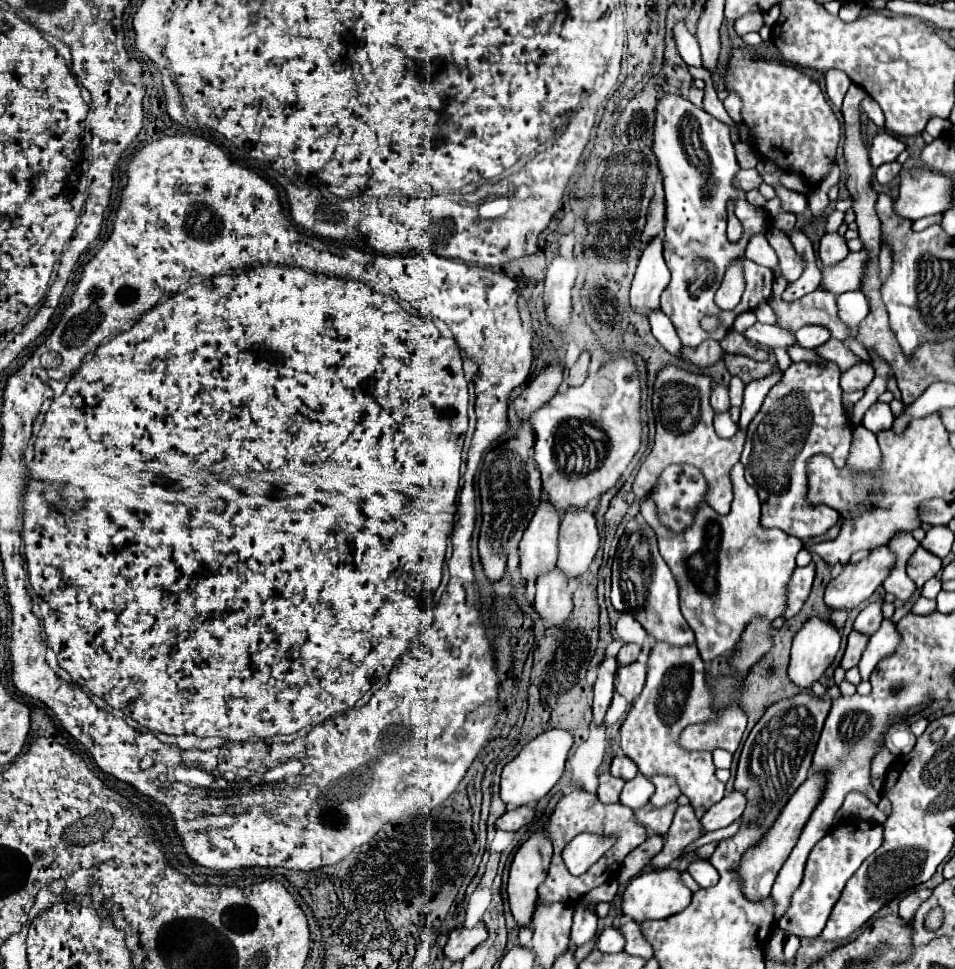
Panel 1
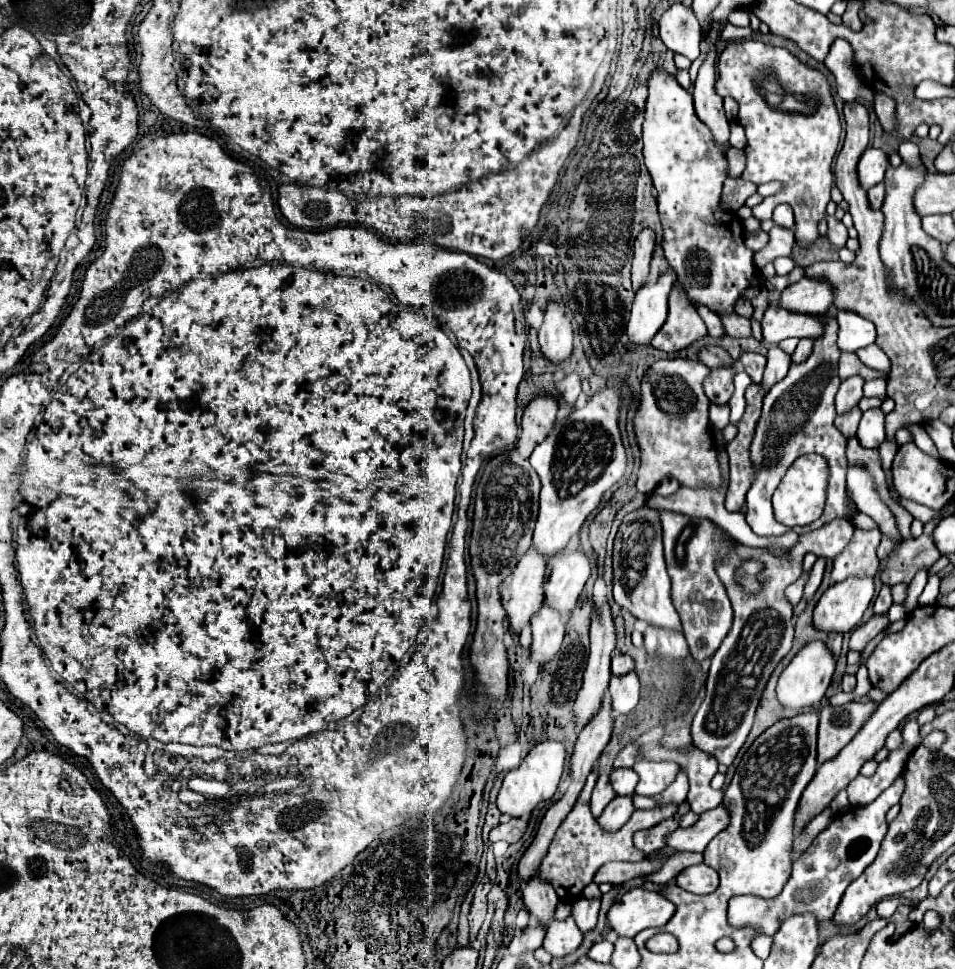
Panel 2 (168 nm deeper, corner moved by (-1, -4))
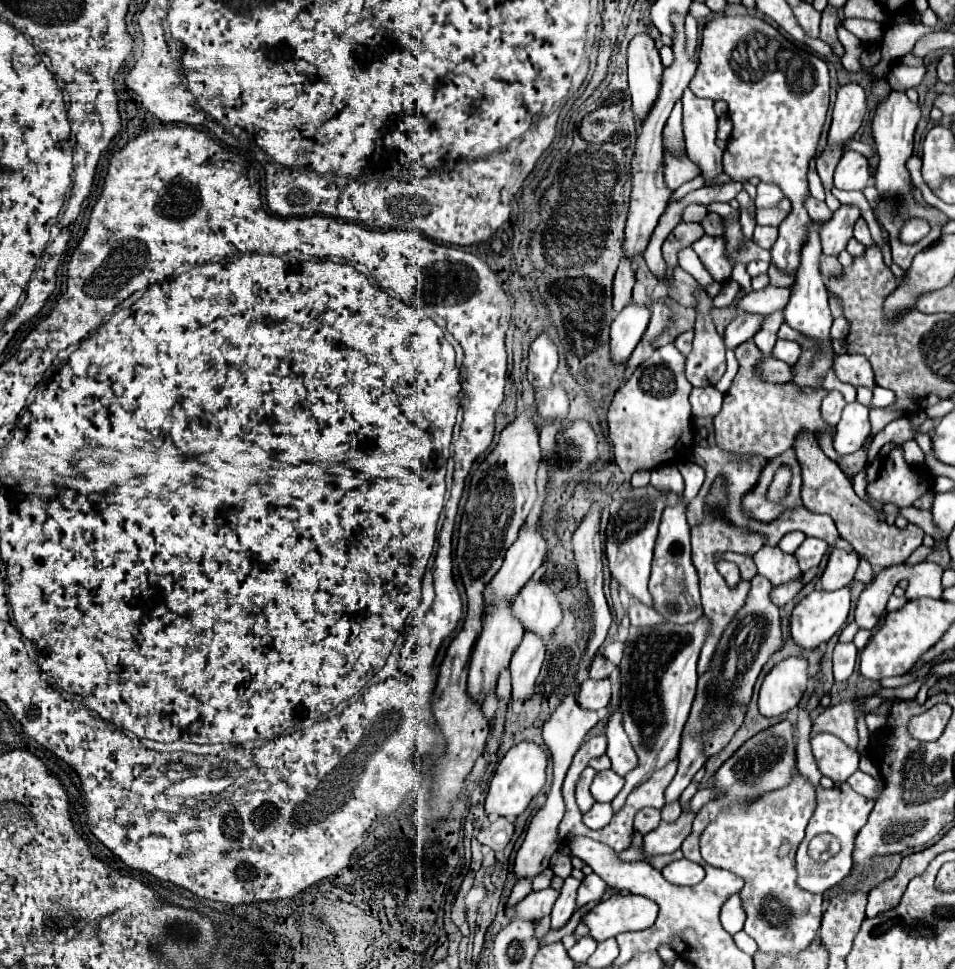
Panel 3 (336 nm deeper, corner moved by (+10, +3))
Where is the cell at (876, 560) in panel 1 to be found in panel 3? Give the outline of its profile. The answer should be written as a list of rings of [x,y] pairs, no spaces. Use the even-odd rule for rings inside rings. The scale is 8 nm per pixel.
[[[840,588],[840,590],[834,590],[834,592],[814,590],[804,600],[800,600],[796,604],[796,608],[792,610],[792,618],[790,618],[790,634],[792,634],[792,640],[800,648],[814,650],[822,642],[828,642],[846,624],[848,612],[850,612],[850,590],[848,588]]]

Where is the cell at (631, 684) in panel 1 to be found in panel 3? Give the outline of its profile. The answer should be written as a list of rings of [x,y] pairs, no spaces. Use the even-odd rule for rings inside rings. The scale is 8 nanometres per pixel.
[[[584,680],[578,692],[578,704],[586,710],[602,710],[612,698],[610,680]]]

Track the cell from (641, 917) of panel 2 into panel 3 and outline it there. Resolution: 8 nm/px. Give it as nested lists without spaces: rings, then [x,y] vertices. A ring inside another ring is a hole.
[[[614,894],[608,900],[602,900],[586,916],[584,924],[590,928],[590,936],[596,942],[614,938],[622,932],[650,928],[656,920],[658,906],[656,902],[642,896],[620,896]]]

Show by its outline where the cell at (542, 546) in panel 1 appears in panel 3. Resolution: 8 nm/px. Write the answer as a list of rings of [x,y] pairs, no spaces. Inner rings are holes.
[[[500,602],[498,608],[492,610],[490,616],[484,620],[484,630],[472,652],[470,676],[468,676],[468,696],[472,698],[472,702],[480,706],[486,702],[488,692],[498,684],[500,674],[508,668],[514,648],[518,648],[522,636],[524,636],[524,630],[522,630],[522,624],[518,624],[518,620],[512,616],[512,604]]]

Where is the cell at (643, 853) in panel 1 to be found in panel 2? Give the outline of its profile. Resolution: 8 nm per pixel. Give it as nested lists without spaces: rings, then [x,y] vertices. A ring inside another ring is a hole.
[[[673,815],[665,819],[661,825],[655,825],[651,831],[639,831],[635,833],[635,847],[641,849],[645,855],[651,855],[665,847],[665,837],[673,833],[673,829],[679,827],[679,815]]]

